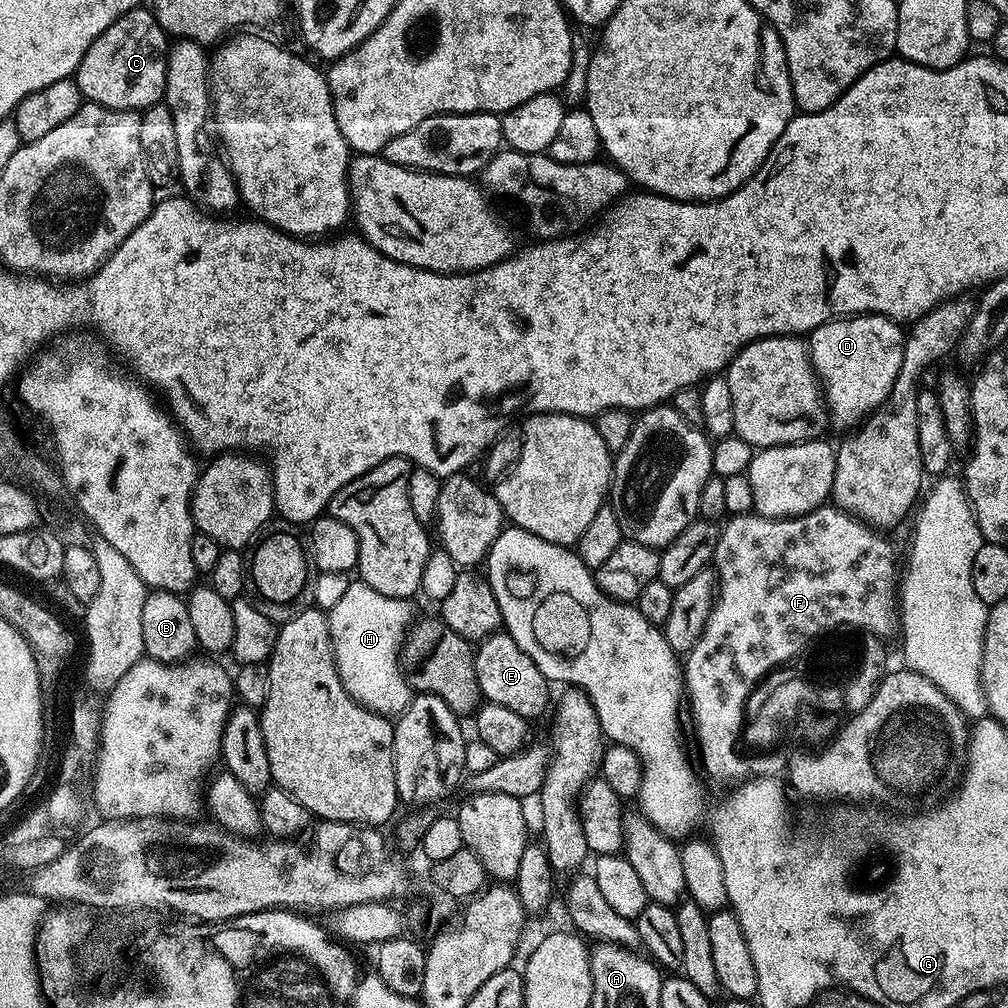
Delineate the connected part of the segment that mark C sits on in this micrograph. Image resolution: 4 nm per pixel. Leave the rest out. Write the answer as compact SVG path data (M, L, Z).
M147 7L135 8L90 42L90 50L76 67L74 79L89 104L127 112L143 110L163 101L169 47L170 37L156 21L156 15Z

